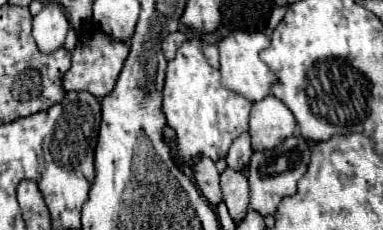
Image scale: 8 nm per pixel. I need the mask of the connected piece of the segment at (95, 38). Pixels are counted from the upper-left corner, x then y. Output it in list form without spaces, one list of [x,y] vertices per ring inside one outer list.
[[[93,30],[87,36],[79,36],[79,42],[73,50],[73,64],[67,70],[67,74],[63,76],[63,88],[67,92],[85,90],[85,92],[91,92],[95,98],[107,96],[115,88],[115,82],[121,74],[121,68],[123,68],[123,62],[127,60],[129,50],[131,50],[129,42],[115,40],[107,34],[103,34],[101,30]]]

